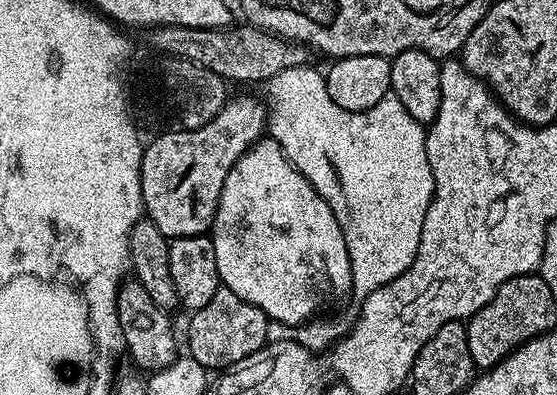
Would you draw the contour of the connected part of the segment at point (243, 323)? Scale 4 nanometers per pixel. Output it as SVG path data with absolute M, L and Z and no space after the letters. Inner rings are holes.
M222 285L217 289L217 293L213 293L209 305L205 305L205 309L197 309L190 319L185 347L191 350L188 351L190 358L212 372L235 369L246 364L252 357L258 356L262 352L259 350L267 343L269 320L266 313Z

